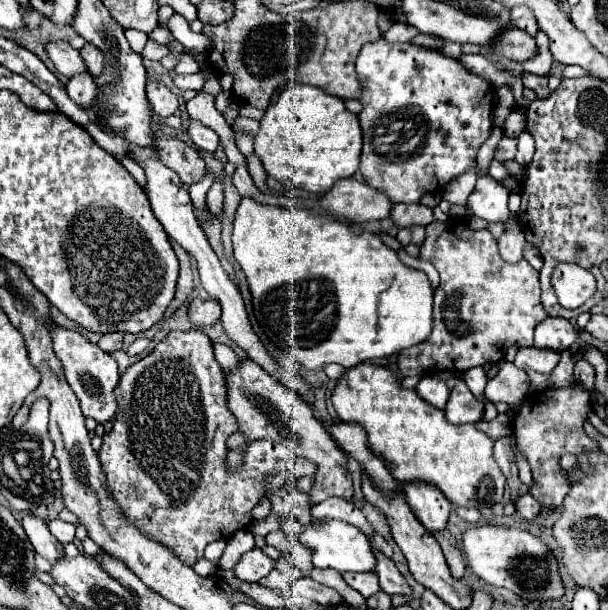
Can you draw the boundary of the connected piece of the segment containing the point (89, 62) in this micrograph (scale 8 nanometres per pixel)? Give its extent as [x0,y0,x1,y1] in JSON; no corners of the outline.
[80,43,104,77]

